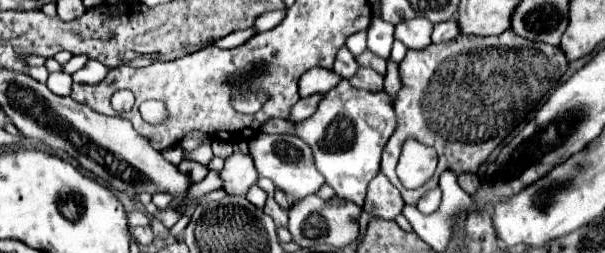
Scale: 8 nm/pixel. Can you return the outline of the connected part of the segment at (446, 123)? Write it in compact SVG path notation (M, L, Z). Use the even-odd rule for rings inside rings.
M513 30L501 36L459 34L443 44L409 50L403 62L399 62L401 90L393 100L397 128L383 150L381 170L401 192L405 204L415 206L427 190L437 186L439 174L445 168L453 168L457 174L465 170L477 172L479 164L487 160L515 126L539 106L543 96L557 86L567 68L569 60L559 46L527 40ZM409 138L433 146L439 156L435 176L417 190L405 190L395 174L399 152Z

